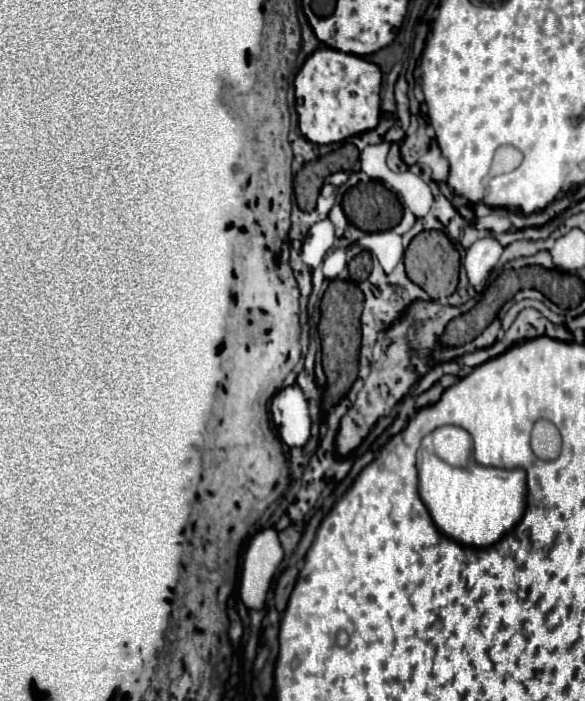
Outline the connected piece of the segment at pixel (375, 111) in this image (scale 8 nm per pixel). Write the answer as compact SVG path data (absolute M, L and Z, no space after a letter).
M332 48L316 50L294 80L302 136L312 144L334 144L374 130L380 116L380 82L380 68L372 62Z

